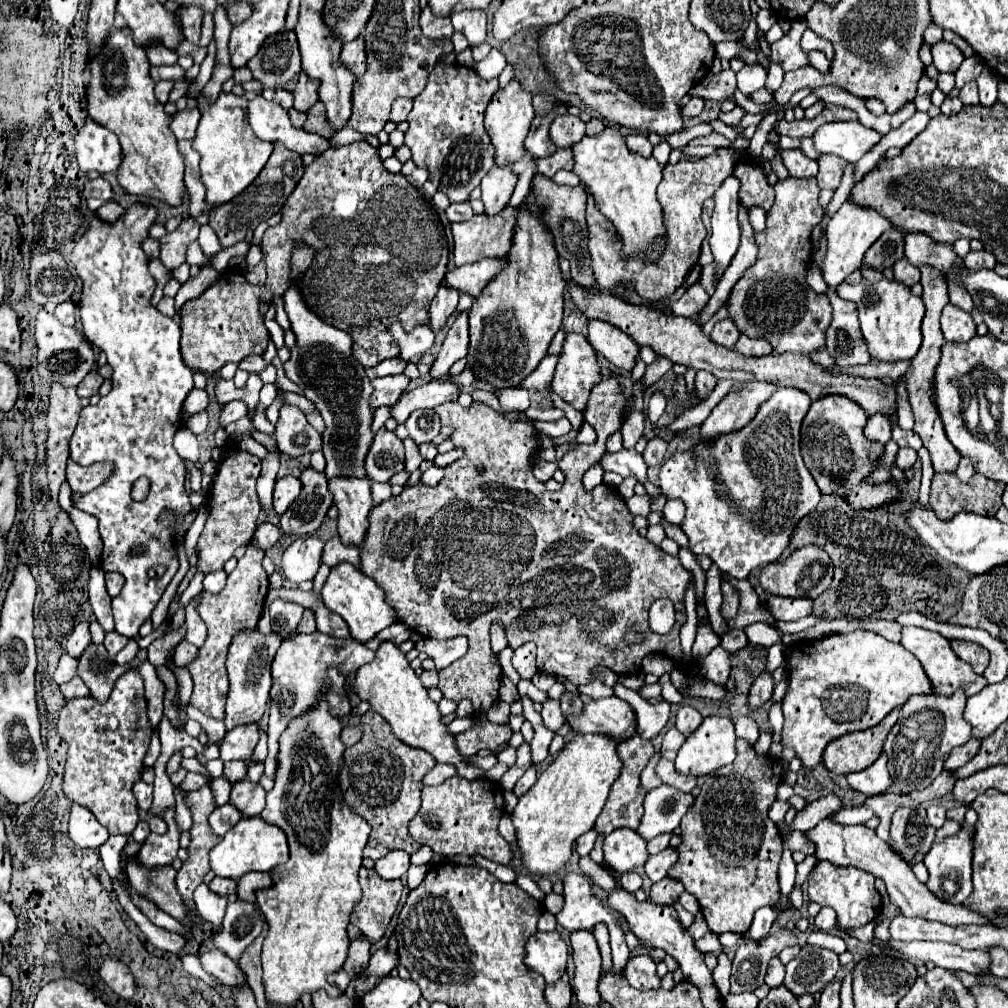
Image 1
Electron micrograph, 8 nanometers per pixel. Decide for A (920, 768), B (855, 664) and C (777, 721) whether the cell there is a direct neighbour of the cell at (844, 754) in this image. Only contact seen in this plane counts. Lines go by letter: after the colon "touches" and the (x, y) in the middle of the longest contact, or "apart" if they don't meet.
A: touches (890, 729)
B: touches (855, 731)
C: apart

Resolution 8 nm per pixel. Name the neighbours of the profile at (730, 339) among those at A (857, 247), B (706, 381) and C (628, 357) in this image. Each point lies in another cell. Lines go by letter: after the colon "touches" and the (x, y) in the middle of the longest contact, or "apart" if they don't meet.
A: apart
B: apart
C: apart

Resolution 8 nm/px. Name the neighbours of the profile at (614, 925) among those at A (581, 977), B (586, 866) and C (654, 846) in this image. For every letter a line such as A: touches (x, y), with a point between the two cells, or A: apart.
A: touches (581, 929)
B: touches (584, 875)
C: apart

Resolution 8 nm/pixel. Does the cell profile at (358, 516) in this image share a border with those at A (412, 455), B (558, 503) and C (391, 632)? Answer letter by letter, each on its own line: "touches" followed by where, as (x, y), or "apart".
A: apart
B: touches (367, 528)
C: apart

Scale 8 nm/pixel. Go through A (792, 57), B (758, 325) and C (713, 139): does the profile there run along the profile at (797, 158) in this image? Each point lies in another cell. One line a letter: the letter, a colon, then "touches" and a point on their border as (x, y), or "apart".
A: apart
B: touches (802, 177)
C: apart

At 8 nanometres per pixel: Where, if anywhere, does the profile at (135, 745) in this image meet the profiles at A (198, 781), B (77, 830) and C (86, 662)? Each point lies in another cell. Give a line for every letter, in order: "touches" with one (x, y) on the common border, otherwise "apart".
A: apart
B: touches (95, 817)
C: touches (109, 694)

